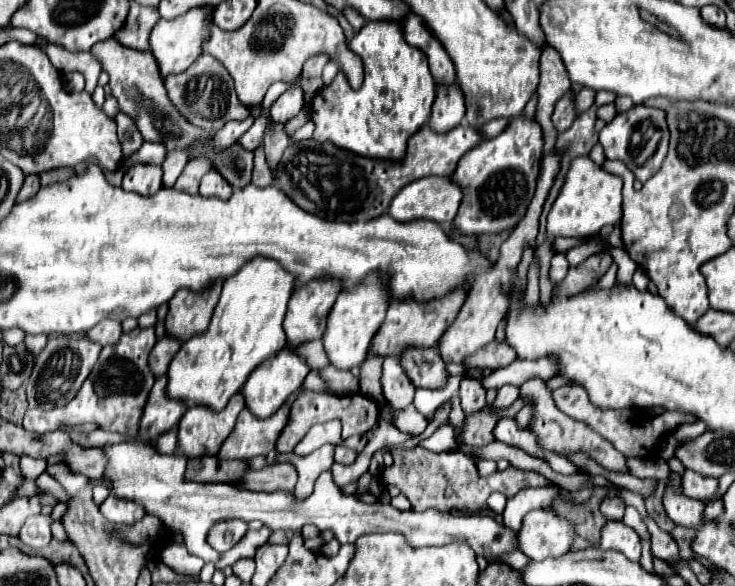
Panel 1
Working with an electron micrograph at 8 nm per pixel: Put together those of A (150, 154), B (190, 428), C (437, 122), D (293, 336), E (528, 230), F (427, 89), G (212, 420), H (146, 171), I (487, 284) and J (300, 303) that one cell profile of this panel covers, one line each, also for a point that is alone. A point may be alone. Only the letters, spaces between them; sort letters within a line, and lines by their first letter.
A
B G
C
D J
E I
F
H

